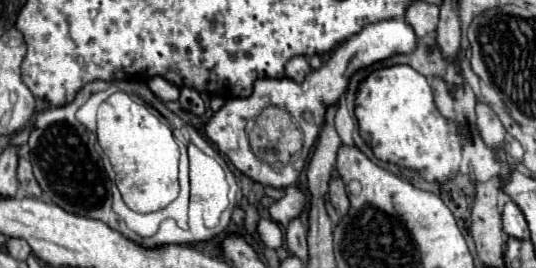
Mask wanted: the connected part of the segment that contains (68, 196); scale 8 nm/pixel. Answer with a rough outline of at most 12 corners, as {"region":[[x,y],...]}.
{"region":[[91,97],[35,115],[29,161],[43,201],[125,233],[95,135]]}

